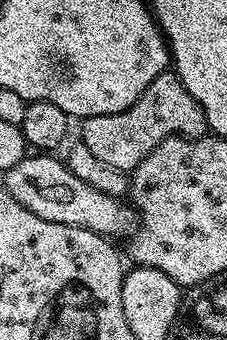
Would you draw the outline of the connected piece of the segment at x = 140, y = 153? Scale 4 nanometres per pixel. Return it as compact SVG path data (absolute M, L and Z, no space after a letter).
M172 69L154 77L154 81L146 85L142 97L138 97L130 109L122 109L122 113L106 113L102 117L90 117L83 120L79 127L79 142L83 147L90 149L90 153L94 153L102 165L110 165L125 173L135 171L136 166L146 161L146 157L150 157L150 153L154 153L154 149L158 149L158 145L162 145L162 141L171 135L180 135L183 139L200 139L209 134L202 105L190 97L186 85L182 85Z

